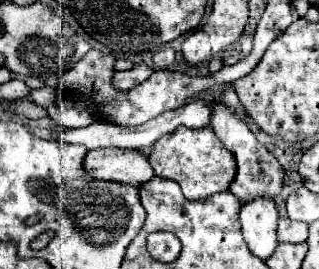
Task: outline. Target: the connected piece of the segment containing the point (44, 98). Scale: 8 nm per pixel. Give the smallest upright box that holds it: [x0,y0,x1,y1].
[30,87,58,107]

